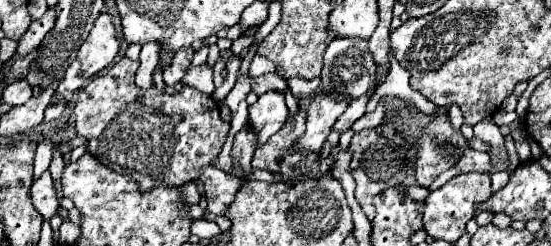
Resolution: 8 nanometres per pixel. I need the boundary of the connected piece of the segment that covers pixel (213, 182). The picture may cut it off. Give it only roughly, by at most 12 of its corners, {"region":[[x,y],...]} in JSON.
{"region":[[203,167],[209,207],[215,215],[235,199],[239,179],[217,167]]}

